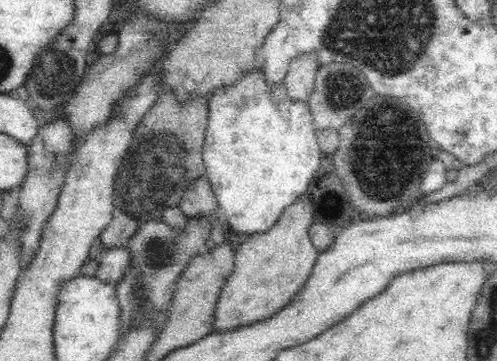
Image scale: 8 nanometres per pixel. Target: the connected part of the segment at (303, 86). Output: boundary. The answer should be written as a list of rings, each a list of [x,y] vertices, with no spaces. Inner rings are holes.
[[[309,49],[309,51],[299,53],[298,57],[291,61],[286,76],[283,78],[289,95],[295,99],[308,98],[321,66],[323,66],[323,60],[318,51]]]

